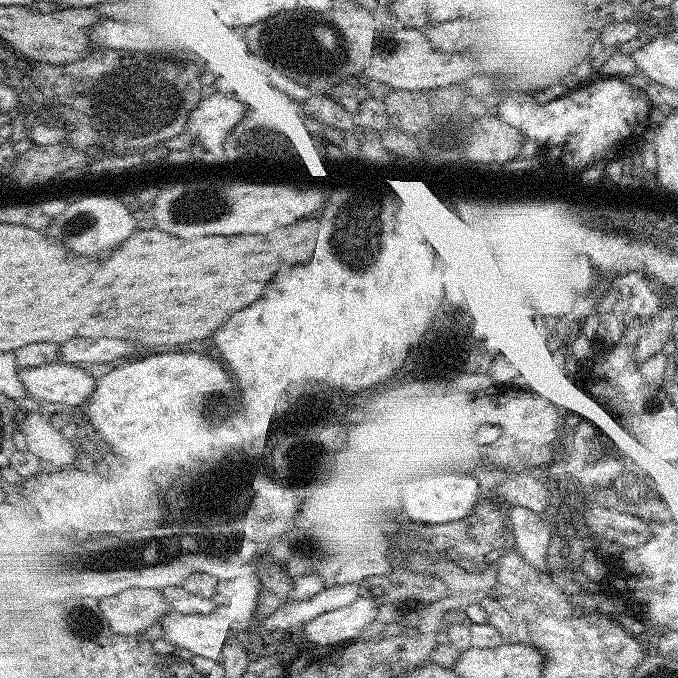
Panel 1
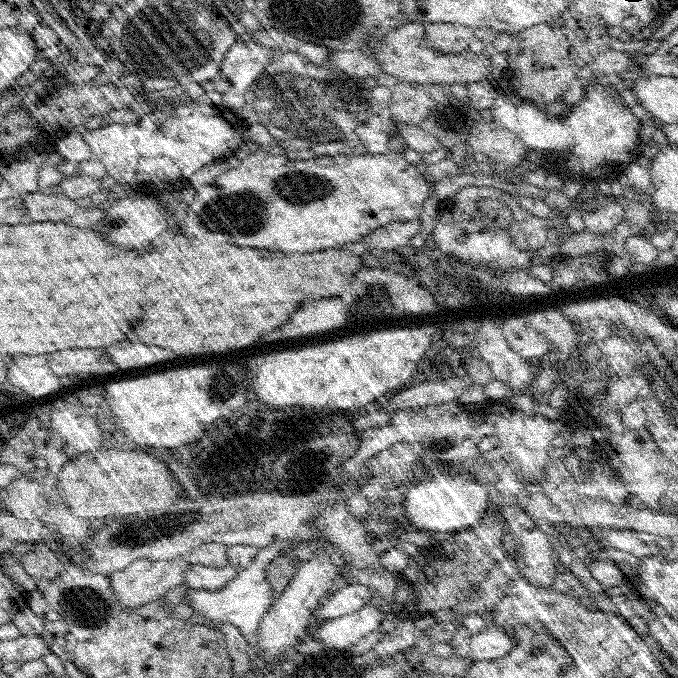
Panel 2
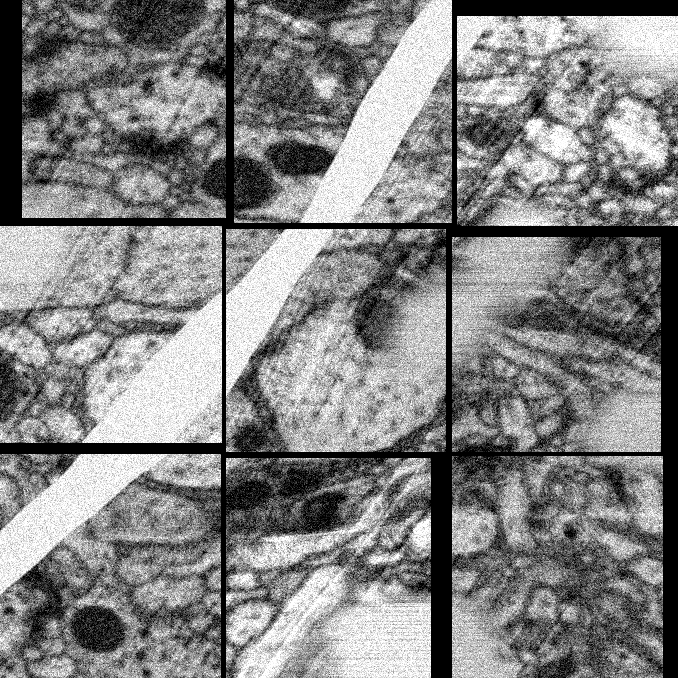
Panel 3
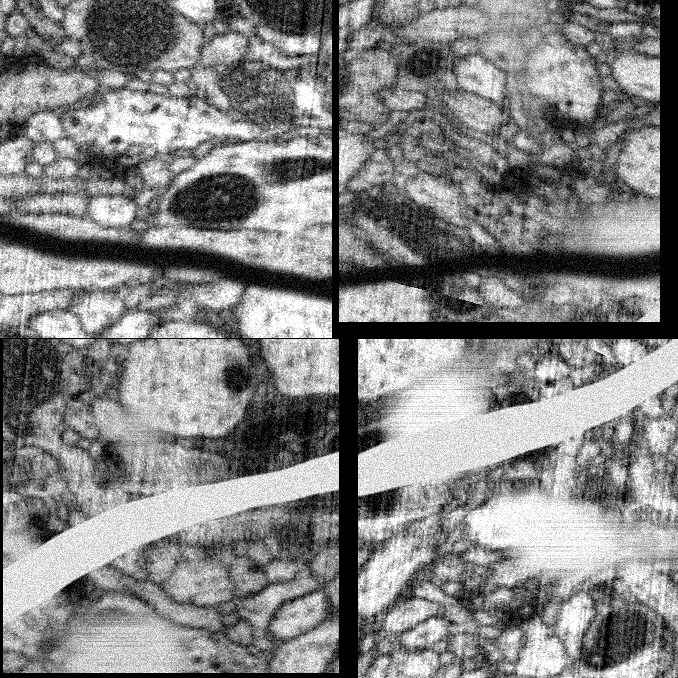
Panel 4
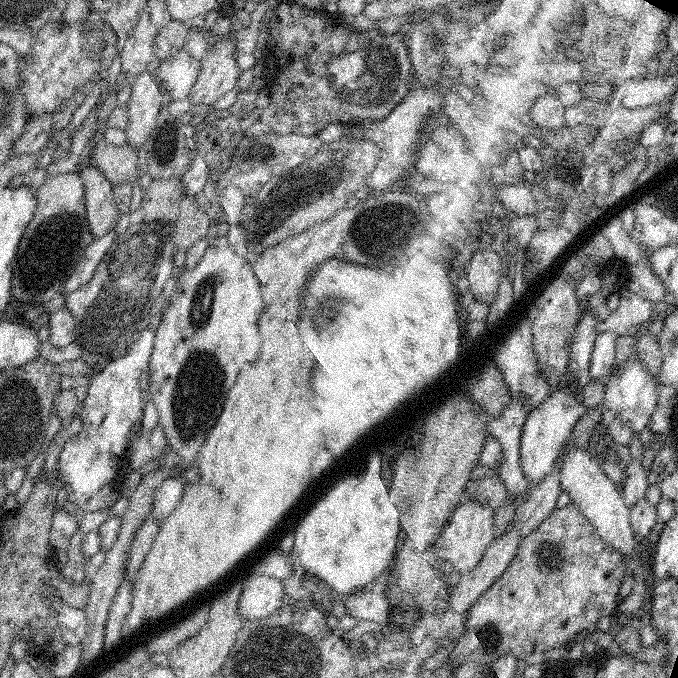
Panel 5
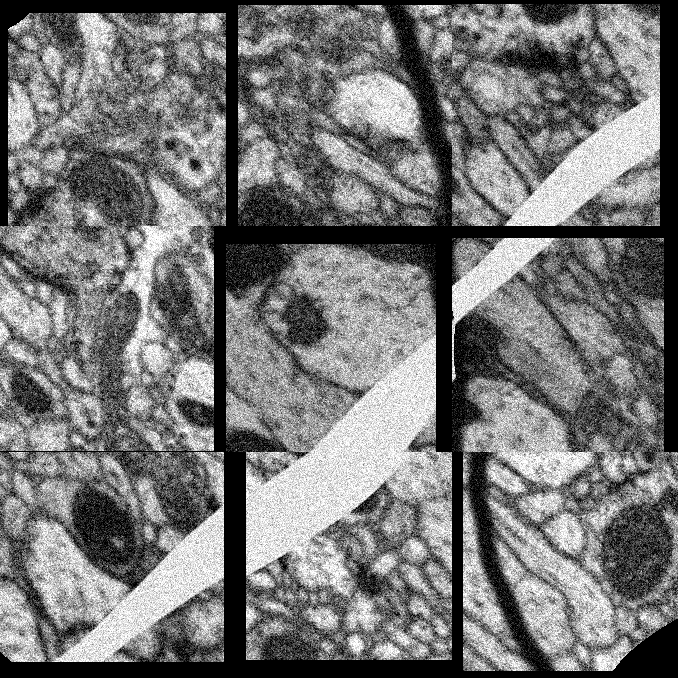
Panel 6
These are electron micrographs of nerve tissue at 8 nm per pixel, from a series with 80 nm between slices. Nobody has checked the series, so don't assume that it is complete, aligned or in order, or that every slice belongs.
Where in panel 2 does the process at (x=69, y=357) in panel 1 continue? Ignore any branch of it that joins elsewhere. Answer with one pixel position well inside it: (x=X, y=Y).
(x=136, y=357)

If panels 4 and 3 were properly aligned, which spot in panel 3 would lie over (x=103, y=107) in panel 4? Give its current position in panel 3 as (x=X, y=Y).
(x=135, y=82)

